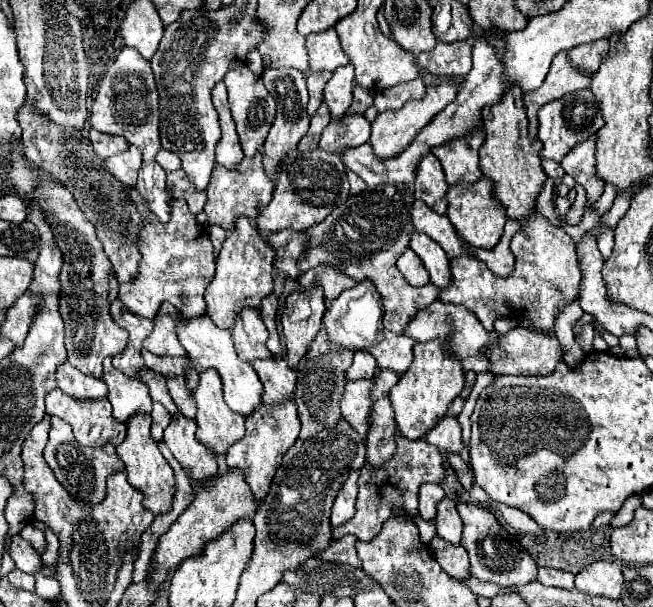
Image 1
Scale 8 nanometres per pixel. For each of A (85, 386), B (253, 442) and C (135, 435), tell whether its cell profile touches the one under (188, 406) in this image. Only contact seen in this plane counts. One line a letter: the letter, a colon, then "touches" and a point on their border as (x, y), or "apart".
A: apart
B: apart
C: apart

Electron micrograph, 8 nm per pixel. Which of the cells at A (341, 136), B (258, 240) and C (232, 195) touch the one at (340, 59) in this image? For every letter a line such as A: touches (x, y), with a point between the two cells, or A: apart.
A: apart
B: apart
C: apart

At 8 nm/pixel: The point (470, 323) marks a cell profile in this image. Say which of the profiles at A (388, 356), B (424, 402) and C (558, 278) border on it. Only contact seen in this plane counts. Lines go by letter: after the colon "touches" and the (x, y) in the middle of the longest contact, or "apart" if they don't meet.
A: touches (410, 337)
B: touches (446, 348)
C: touches (468, 310)

